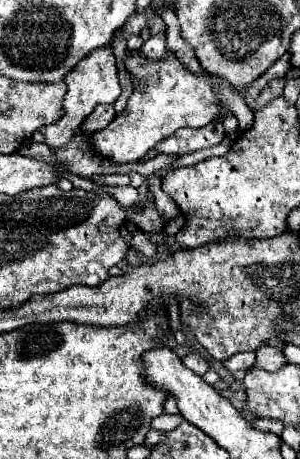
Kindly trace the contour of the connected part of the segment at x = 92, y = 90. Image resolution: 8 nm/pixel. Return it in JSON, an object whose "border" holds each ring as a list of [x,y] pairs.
{"border":[[[99,47],[97,51],[93,51],[89,57],[81,59],[81,63],[77,63],[77,67],[65,77],[67,83],[67,95],[63,101],[63,117],[57,123],[49,123],[47,127],[41,127],[39,131],[43,133],[45,143],[51,149],[61,149],[69,143],[69,139],[75,133],[75,127],[79,127],[79,123],[85,121],[85,117],[101,103],[115,103],[117,97],[121,95],[121,87],[119,87],[119,79],[117,79],[117,67],[115,67],[115,57],[111,47]]]}

